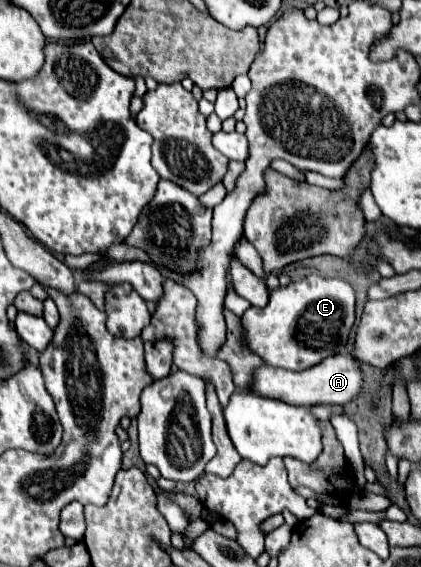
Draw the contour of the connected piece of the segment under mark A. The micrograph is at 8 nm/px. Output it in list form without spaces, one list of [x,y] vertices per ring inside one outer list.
[[[336,353],[334,357],[328,357],[326,361],[320,361],[320,365],[314,365],[306,371],[286,371],[262,365],[254,371],[250,387],[250,391],[254,391],[256,395],[302,407],[314,407],[320,403],[346,405],[360,393],[360,389],[362,389],[362,369],[350,353],[344,355]]]

